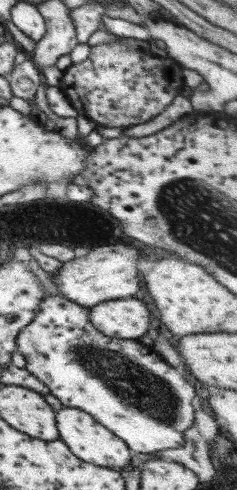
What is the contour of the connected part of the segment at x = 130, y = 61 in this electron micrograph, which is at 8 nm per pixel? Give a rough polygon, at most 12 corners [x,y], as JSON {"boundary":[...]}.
{"boundary":[[92,46],[58,87],[98,126],[161,114],[185,87],[169,56]]}

